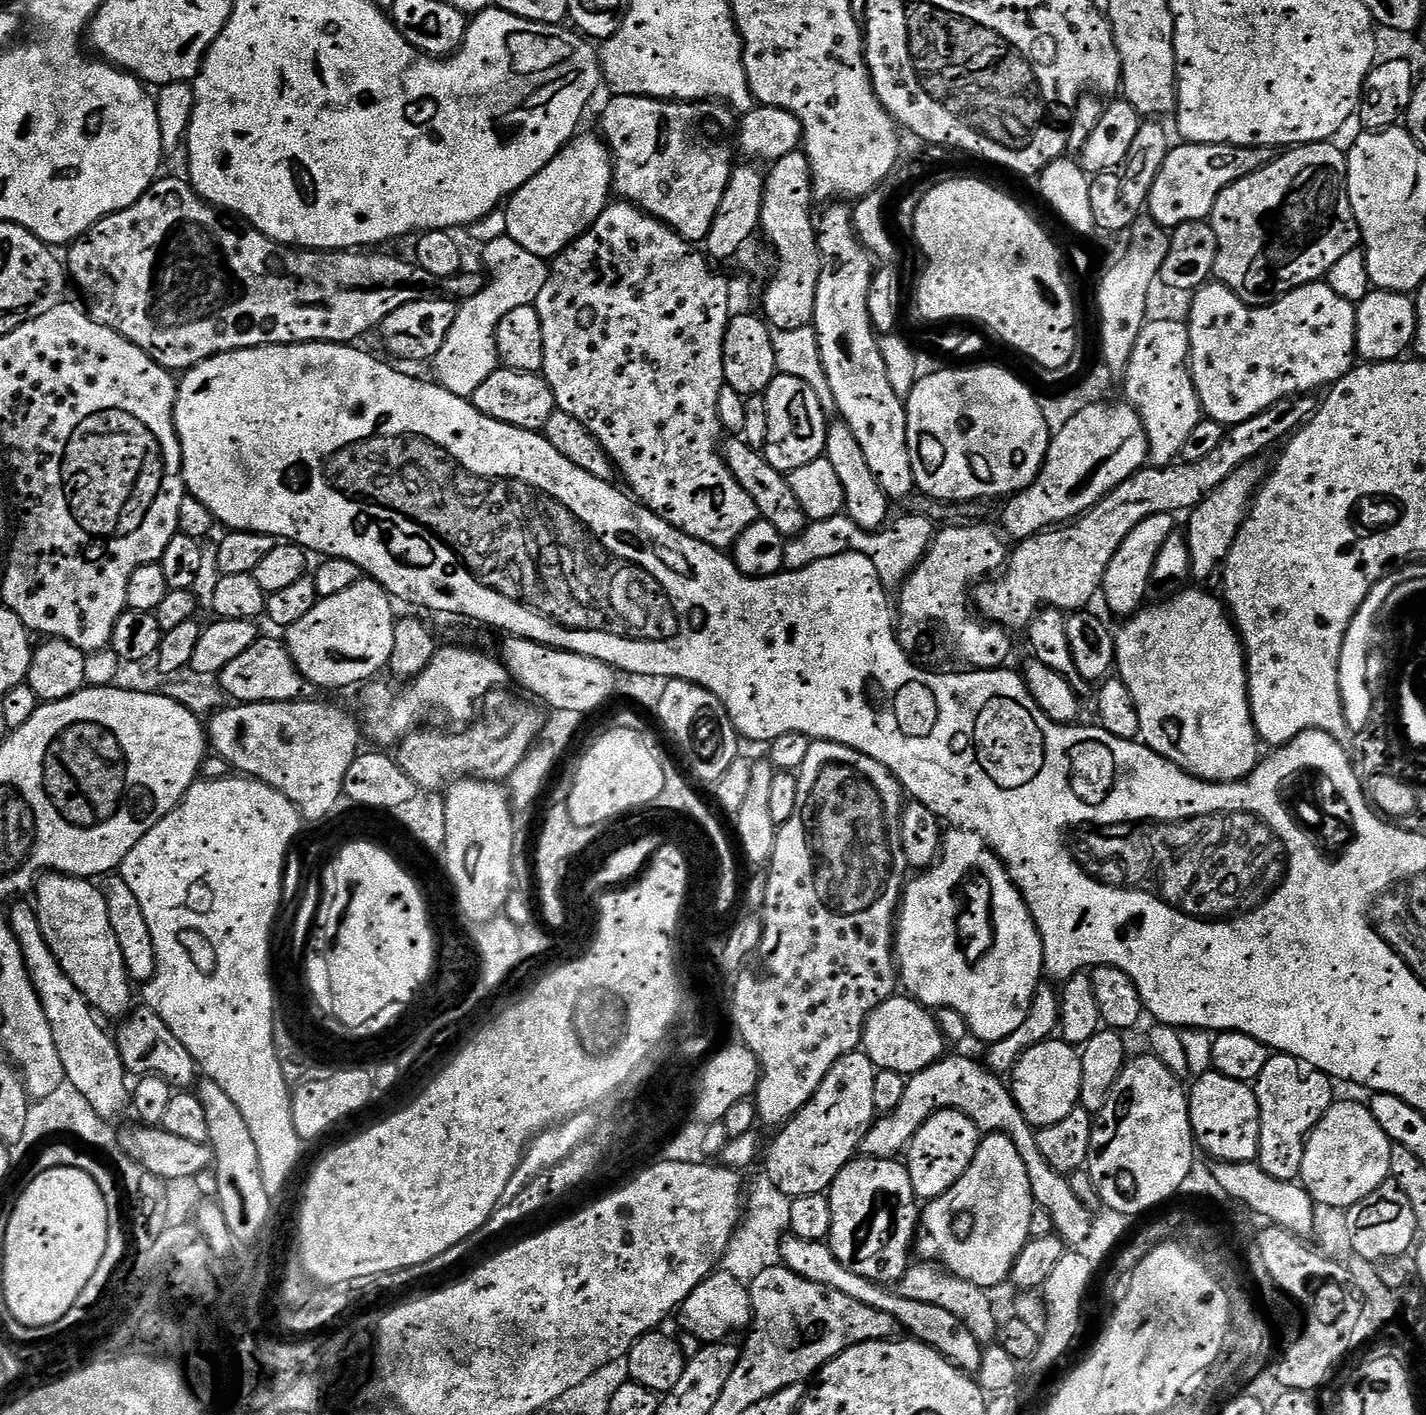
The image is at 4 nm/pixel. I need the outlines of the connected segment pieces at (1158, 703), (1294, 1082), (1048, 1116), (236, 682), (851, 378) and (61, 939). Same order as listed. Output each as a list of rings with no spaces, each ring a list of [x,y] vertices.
[[[1189,587],[1187,590],[1183,590],[1173,596],[1171,599],[1166,599],[1163,602],[1153,603],[1151,606],[1153,608],[1148,608],[1149,606],[1141,607],[1140,611],[1136,613],[1135,616],[1125,619],[1123,621],[1124,629],[1121,632],[1117,631],[1115,633],[1116,638],[1116,662],[1114,665],[1115,671],[1118,673],[1119,679],[1126,682],[1126,686],[1130,686],[1130,694],[1134,694],[1134,706],[1138,706],[1138,722],[1140,723],[1140,740],[1147,744],[1150,750],[1154,750],[1162,758],[1166,758],[1170,762],[1174,762],[1174,766],[1178,766],[1183,770],[1183,772],[1188,772],[1191,776],[1196,776],[1200,780],[1209,780],[1215,784],[1229,784],[1235,780],[1244,780],[1246,777],[1256,769],[1257,764],[1260,763],[1262,759],[1262,752],[1260,753],[1260,748],[1262,749],[1262,741],[1259,736],[1256,735],[1256,727],[1252,721],[1252,703],[1248,697],[1248,658],[1244,651],[1244,641],[1241,640],[1239,631],[1230,615],[1229,609],[1226,607],[1225,601],[1221,599],[1219,595],[1211,596],[1208,592],[1199,592],[1198,589]]]
[[[1283,1054],[1269,1055],[1262,1074],[1254,1082],[1260,1111],[1260,1154],[1258,1163],[1270,1178],[1296,1180],[1302,1170],[1308,1135],[1332,1105],[1332,1077],[1310,1066],[1310,1062]]]
[[[1059,1038],[1044,1040],[1022,1054],[1010,1073],[1010,1087],[1016,1105],[1033,1128],[1039,1130],[1054,1126],[1054,1122],[1062,1122],[1062,1118],[1066,1118],[1066,1114],[1070,1114],[1079,1105],[1082,1090],[1080,1052]]]
[[[261,638],[246,650],[239,658],[234,658],[230,666],[220,671],[218,684],[233,701],[242,704],[265,704],[266,702],[286,702],[301,699],[306,681],[300,675],[292,655],[288,652],[288,645],[283,639],[267,640]]]
[[[844,202],[827,205],[824,217],[818,220],[816,245],[822,267],[818,278],[818,294],[814,302],[812,324],[820,343],[820,357],[828,379],[831,403],[836,403],[839,419],[854,430],[858,446],[870,465],[878,486],[889,501],[907,501],[916,488],[912,459],[906,438],[908,409],[905,401],[894,394],[890,374],[882,358],[878,333],[870,318],[870,290],[874,269],[873,257],[856,237],[852,225],[852,208]]]
[[[60,873],[41,875],[34,889],[36,914],[46,945],[70,982],[101,1017],[123,1018],[134,1008],[134,982],[128,976],[126,962],[122,962],[122,950],[110,925],[103,889],[93,884],[85,877],[64,876]]]

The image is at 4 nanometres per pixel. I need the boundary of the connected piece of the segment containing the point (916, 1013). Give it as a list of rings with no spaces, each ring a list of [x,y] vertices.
[[[907,994],[891,996],[882,1006],[870,1014],[864,1028],[862,1050],[876,1064],[881,1072],[896,1072],[909,1077],[918,1070],[926,1070],[934,1062],[943,1060],[946,1055],[946,1037],[941,1032],[935,1015],[923,1004],[919,1004]]]

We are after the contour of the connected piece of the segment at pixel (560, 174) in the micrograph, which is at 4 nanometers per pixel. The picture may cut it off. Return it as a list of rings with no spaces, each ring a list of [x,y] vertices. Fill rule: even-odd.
[[[599,135],[596,136],[573,136],[572,141],[541,172],[534,174],[530,182],[526,182],[513,196],[508,197],[503,209],[507,235],[514,238],[518,246],[530,250],[530,254],[538,254],[538,258],[551,261],[562,250],[569,248],[583,232],[588,231],[608,207],[614,192],[614,161],[607,143]]]

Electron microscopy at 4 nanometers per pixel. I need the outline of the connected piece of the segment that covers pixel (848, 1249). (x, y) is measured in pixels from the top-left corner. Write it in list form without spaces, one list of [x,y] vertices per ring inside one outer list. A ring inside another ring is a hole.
[[[864,1156],[851,1160],[834,1178],[826,1195],[830,1202],[830,1234],[826,1243],[834,1258],[846,1270],[854,1270],[854,1274],[875,1284],[899,1285],[914,1256],[912,1247],[922,1211],[907,1167],[896,1158],[876,1160]]]

